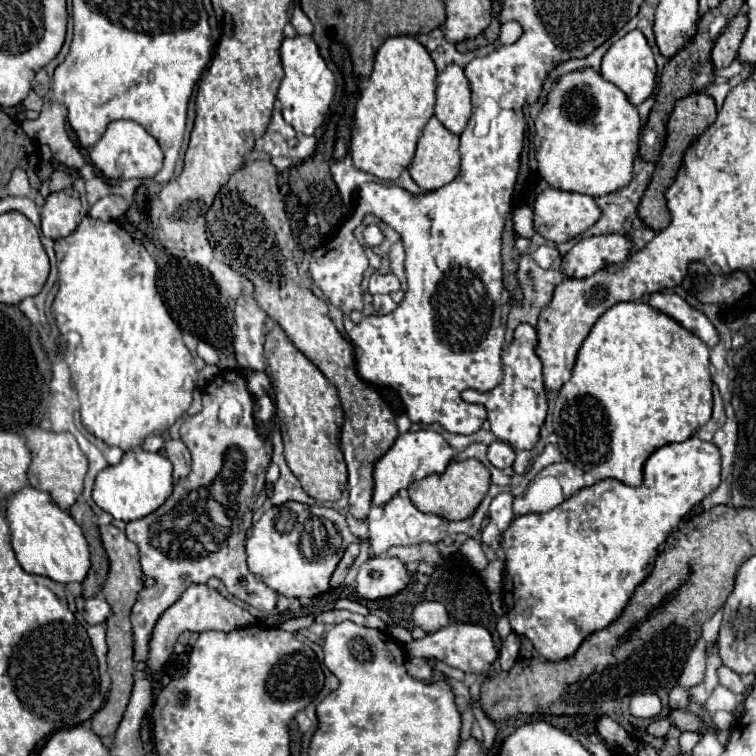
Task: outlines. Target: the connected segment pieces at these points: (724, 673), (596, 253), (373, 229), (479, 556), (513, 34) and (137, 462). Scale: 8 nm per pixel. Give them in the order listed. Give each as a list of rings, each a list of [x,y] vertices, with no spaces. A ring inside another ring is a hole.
[[[722,666],[722,668],[718,670],[718,678],[720,678],[720,684],[726,686],[726,688],[730,688],[734,694],[738,694],[738,696],[746,694],[746,684],[744,684],[744,682],[740,680],[740,676],[738,676],[736,672],[732,672],[730,668]]]
[[[624,234],[582,238],[564,256],[560,272],[566,278],[588,278],[610,264],[624,262],[630,254],[630,248],[632,242]]]
[[[370,224],[364,228],[364,238],[366,238],[366,244],[368,246],[380,246],[384,236],[382,236],[382,230],[376,226],[376,224]]]
[[[468,538],[468,540],[460,546],[460,554],[462,554],[462,558],[464,558],[474,570],[484,570],[486,564],[488,564],[488,560],[486,560],[480,544],[474,542],[474,538]]]
[[[506,22],[500,28],[500,36],[498,42],[500,44],[514,44],[518,38],[522,36],[522,26],[518,22]]]
[[[146,450],[124,452],[122,460],[116,466],[108,466],[96,476],[94,490],[92,490],[92,498],[96,506],[112,514],[116,520],[124,520],[124,522],[144,518],[150,512],[158,510],[170,494],[172,494],[170,460],[166,460],[166,456],[160,452],[154,454]]]

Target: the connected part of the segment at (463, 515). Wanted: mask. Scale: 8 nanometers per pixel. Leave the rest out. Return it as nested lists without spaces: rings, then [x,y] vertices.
[[[474,458],[464,462],[450,462],[442,474],[432,474],[410,484],[408,494],[412,504],[426,514],[436,514],[446,520],[466,520],[474,514],[490,486],[490,472],[486,466]]]

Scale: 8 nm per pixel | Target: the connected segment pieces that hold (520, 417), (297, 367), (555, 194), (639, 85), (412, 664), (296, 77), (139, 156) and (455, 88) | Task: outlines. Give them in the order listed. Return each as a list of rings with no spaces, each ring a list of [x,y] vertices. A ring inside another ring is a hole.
[[[522,322],[514,330],[514,340],[504,348],[502,362],[504,362],[504,380],[494,390],[480,394],[466,390],[462,398],[472,404],[482,404],[488,410],[488,422],[492,426],[492,432],[498,440],[508,442],[514,448],[532,450],[540,438],[540,428],[546,420],[548,412],[548,400],[542,386],[542,364],[538,356],[534,354],[536,346],[536,330],[534,326]]]
[[[276,324],[266,334],[264,358],[272,376],[276,396],[276,416],[282,424],[284,458],[300,480],[304,492],[320,502],[336,502],[346,488],[346,462],[340,452],[342,406],[336,388],[326,376],[290,342]]]
[[[546,188],[536,196],[536,202],[534,202],[534,230],[554,244],[562,244],[578,238],[582,232],[594,226],[598,218],[600,218],[600,208],[596,206],[594,198],[586,194]]]
[[[632,30],[626,36],[622,36],[620,40],[616,40],[610,46],[610,50],[604,54],[600,72],[602,72],[604,80],[616,84],[626,94],[630,104],[638,106],[646,98],[650,98],[654,92],[654,84],[656,84],[656,62],[654,62],[654,54],[652,54],[644,34],[640,30]]]
[[[408,658],[406,670],[410,672],[410,676],[414,676],[414,680],[422,680],[424,684],[432,682],[432,670],[430,670],[426,658]]]
[[[312,36],[284,38],[280,54],[284,66],[284,80],[278,89],[278,100],[282,102],[283,118],[296,132],[314,134],[314,130],[324,122],[326,112],[334,100],[336,92],[334,74],[322,60]]]
[[[114,120],[108,124],[104,136],[88,150],[92,164],[106,176],[114,180],[130,178],[152,178],[162,168],[162,150],[158,142],[136,122]]]
[[[448,64],[436,78],[436,108],[434,116],[452,132],[460,134],[472,114],[470,88],[462,66]]]

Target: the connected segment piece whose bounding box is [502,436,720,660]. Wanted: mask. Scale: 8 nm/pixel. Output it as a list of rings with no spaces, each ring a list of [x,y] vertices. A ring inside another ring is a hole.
[[[692,436],[686,442],[658,448],[646,460],[644,482],[636,488],[618,480],[602,480],[582,488],[550,512],[514,518],[502,536],[502,550],[506,554],[504,602],[512,630],[518,636],[526,636],[534,644],[534,650],[548,660],[572,656],[586,636],[606,628],[620,616],[634,588],[650,574],[668,534],[706,496],[706,492],[710,494],[718,484],[718,448],[712,442],[702,442],[698,436]]]

